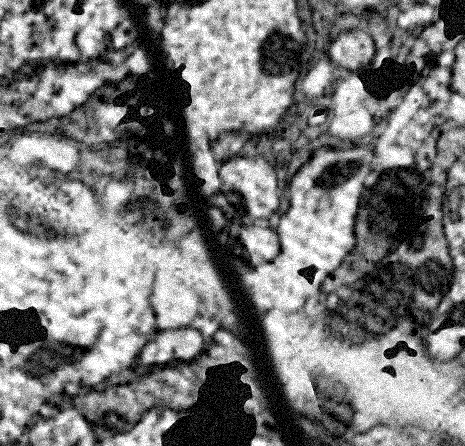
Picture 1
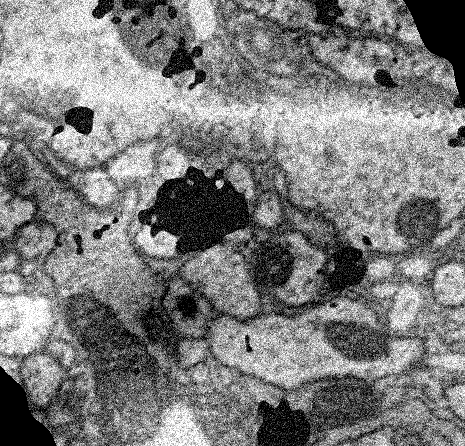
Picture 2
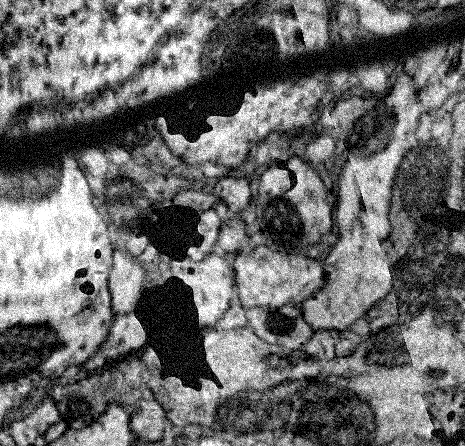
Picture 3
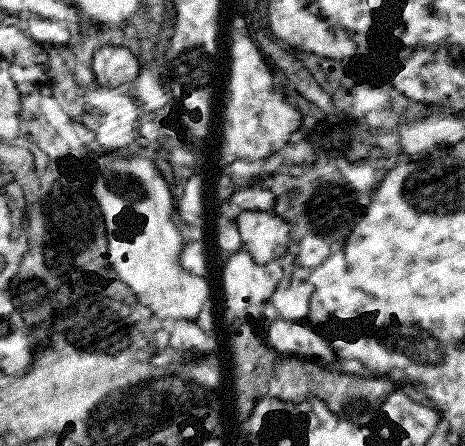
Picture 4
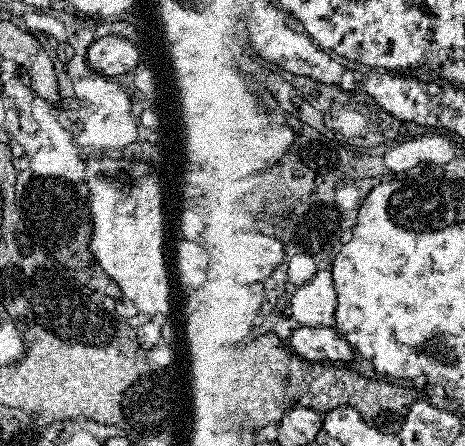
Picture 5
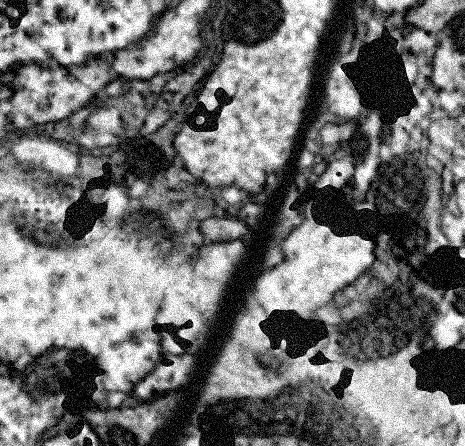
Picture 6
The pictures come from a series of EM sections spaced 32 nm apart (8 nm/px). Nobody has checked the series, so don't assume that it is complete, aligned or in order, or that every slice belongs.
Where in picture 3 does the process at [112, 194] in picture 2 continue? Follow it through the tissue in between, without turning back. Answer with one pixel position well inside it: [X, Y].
[126, 334]

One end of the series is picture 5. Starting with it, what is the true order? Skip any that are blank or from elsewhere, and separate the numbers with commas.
5, 1, 4, 6, 3, 2

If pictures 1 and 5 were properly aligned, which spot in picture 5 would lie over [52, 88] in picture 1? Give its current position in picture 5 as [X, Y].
[411, 92]

